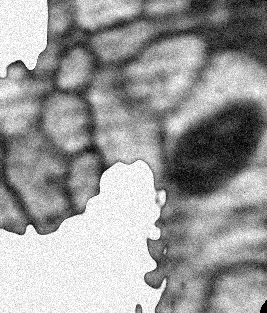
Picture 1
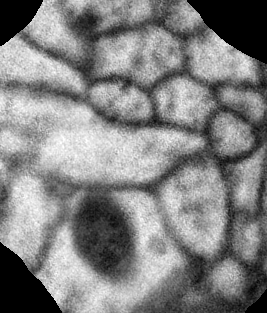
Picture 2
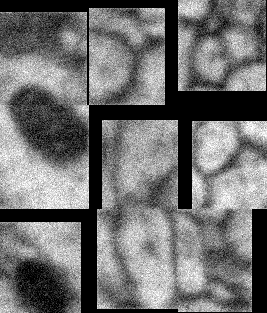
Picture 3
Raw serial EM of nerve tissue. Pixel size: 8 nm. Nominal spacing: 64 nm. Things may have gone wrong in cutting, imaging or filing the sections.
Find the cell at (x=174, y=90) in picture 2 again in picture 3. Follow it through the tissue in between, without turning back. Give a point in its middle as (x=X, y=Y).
(x=214, y=143)

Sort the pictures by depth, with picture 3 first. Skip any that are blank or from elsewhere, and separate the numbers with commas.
3, 1, 2

